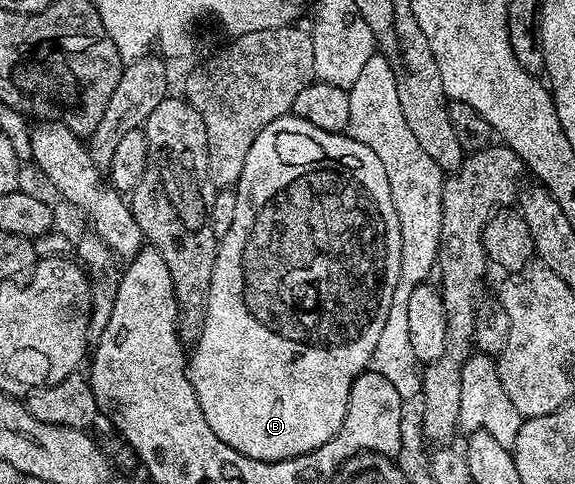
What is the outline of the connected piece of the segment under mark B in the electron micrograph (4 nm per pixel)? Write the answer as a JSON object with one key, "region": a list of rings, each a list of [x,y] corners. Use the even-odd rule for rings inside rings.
{"region":[[[291,113],[270,121],[270,125],[266,125],[266,129],[254,137],[254,145],[250,145],[250,153],[246,153],[246,161],[238,172],[234,190],[237,195],[234,221],[216,249],[214,277],[210,277],[204,324],[186,363],[188,380],[192,382],[192,393],[198,397],[206,425],[218,433],[222,442],[246,457],[273,463],[310,453],[326,445],[326,441],[338,433],[346,417],[350,389],[368,367],[374,345],[382,333],[382,325],[386,325],[386,317],[390,313],[390,301],[398,285],[400,268],[400,226],[394,201],[391,200],[390,181],[387,180],[386,169],[382,167],[378,153],[348,133],[323,131],[318,129],[318,125],[310,125],[310,121]]]}

